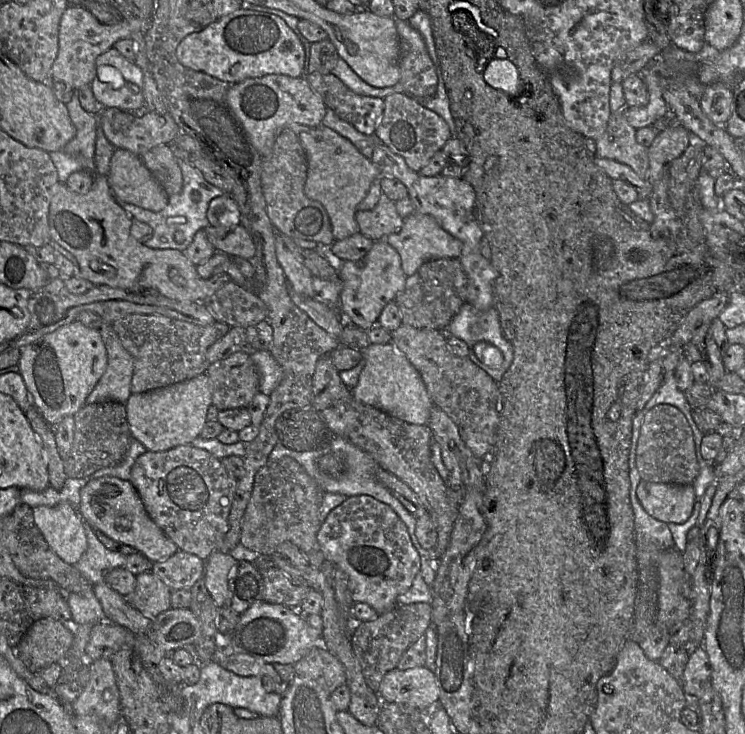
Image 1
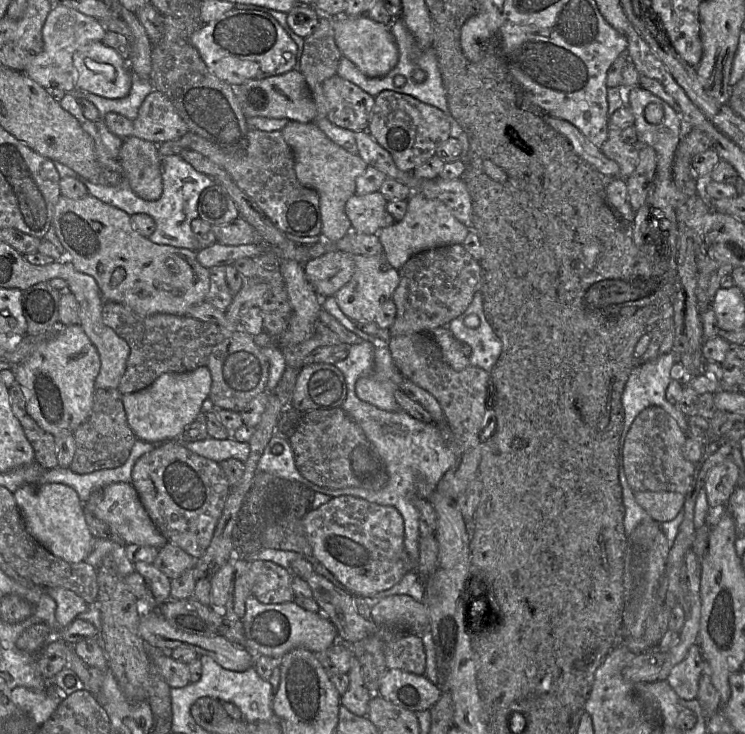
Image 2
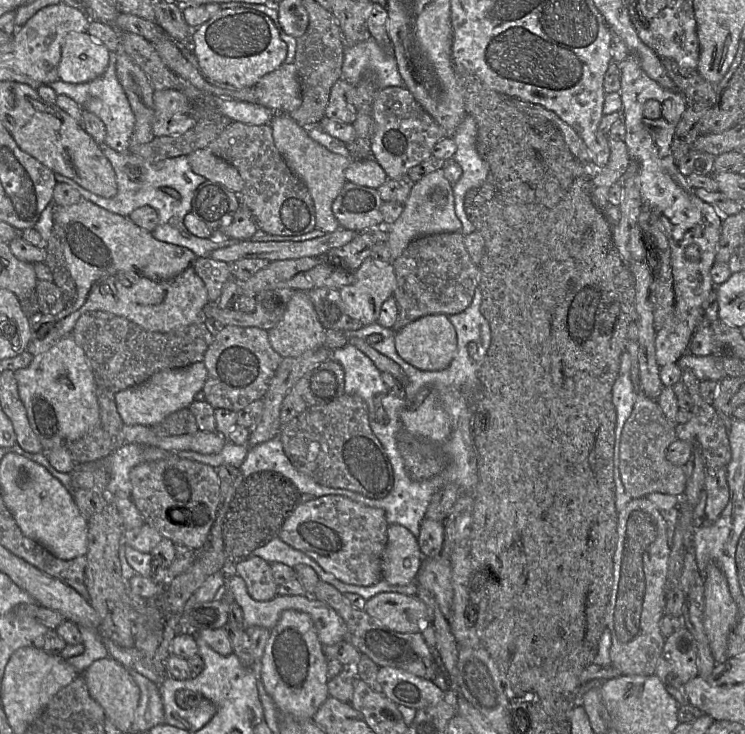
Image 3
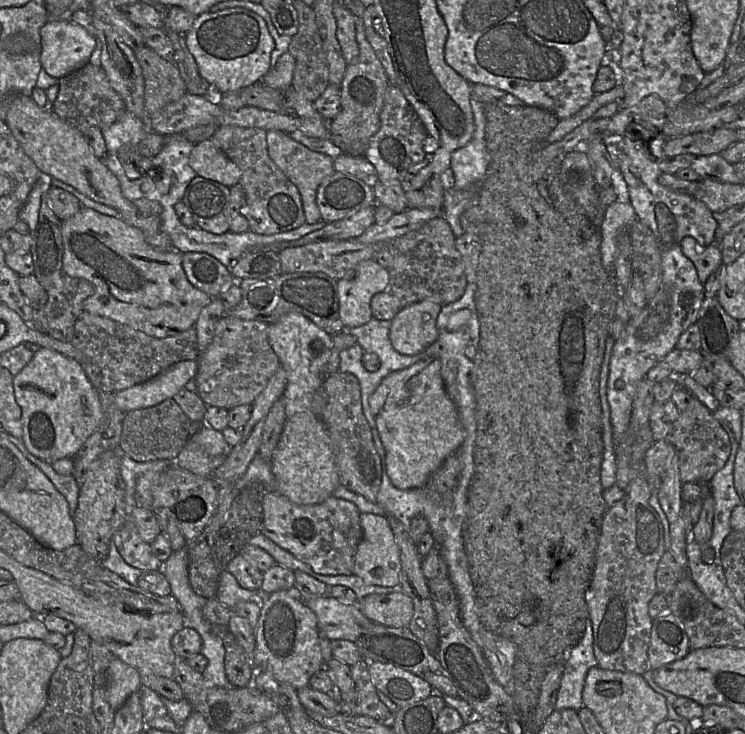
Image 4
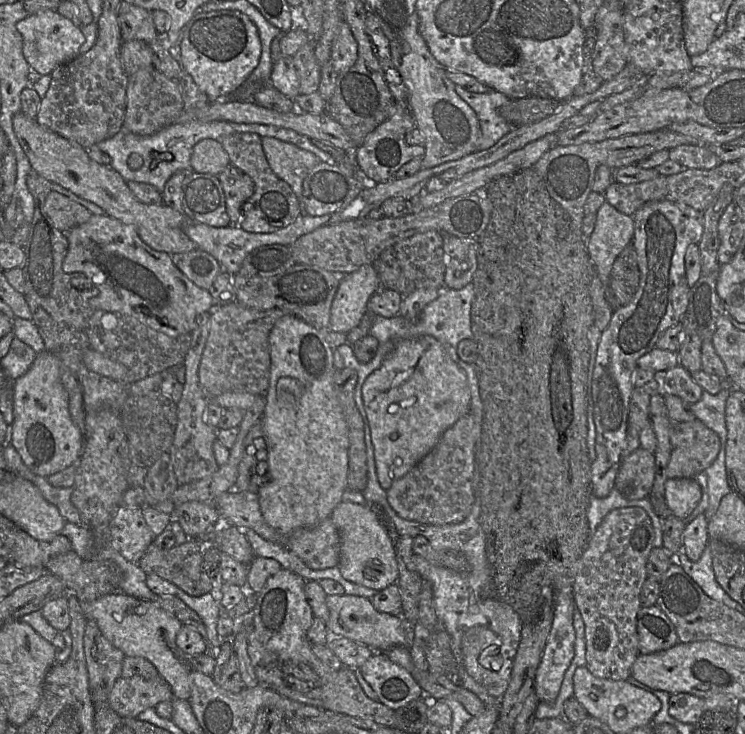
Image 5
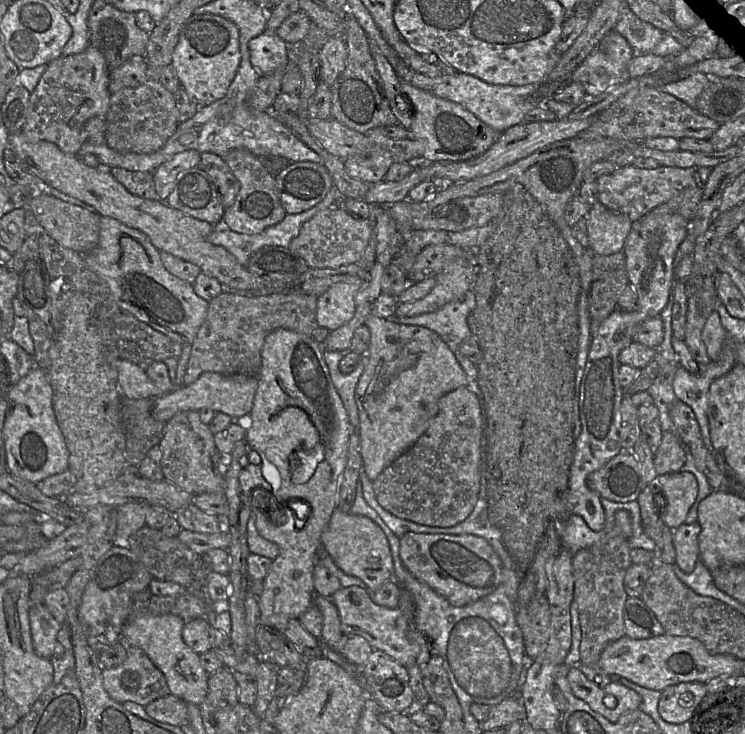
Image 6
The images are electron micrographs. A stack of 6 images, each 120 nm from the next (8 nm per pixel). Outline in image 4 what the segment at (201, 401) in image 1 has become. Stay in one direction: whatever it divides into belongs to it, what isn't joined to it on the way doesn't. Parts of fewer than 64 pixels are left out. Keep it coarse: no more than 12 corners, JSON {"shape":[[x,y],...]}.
{"shape":[[198,361],[177,362],[116,392],[124,413],[173,398],[195,379]]}

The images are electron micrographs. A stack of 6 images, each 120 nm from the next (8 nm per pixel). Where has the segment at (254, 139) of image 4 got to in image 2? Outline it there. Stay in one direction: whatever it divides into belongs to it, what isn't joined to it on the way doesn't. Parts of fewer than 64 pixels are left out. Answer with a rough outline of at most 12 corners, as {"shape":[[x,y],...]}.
{"shape":[[249,129],[243,156],[190,131],[284,235],[321,236],[319,195],[281,131]]}

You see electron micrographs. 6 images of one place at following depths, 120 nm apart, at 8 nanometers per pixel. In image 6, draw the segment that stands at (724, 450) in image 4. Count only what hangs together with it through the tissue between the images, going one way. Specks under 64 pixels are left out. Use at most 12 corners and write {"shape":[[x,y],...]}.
{"shape":[[662,432],[654,451],[657,475],[680,472],[687,450],[677,434]]}

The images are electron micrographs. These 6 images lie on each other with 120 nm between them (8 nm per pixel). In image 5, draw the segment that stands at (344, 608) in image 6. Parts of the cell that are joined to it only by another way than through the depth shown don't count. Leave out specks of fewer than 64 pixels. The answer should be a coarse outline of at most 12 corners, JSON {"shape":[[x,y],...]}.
{"shape":[[327,595],[330,636],[381,653],[410,644],[411,626],[368,598]]}

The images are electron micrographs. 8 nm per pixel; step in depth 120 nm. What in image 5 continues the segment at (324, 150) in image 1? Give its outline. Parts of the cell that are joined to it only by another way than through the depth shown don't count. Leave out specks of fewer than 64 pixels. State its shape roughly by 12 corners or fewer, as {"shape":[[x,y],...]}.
{"shape":[[273,137],[261,142],[271,169],[300,201],[304,178],[322,161]]}

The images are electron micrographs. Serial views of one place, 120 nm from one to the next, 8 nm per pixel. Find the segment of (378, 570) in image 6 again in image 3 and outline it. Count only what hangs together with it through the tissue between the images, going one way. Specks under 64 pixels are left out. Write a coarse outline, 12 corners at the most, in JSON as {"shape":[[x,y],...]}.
{"shape":[[388,525],[382,579],[416,582],[424,555],[416,537]]}

